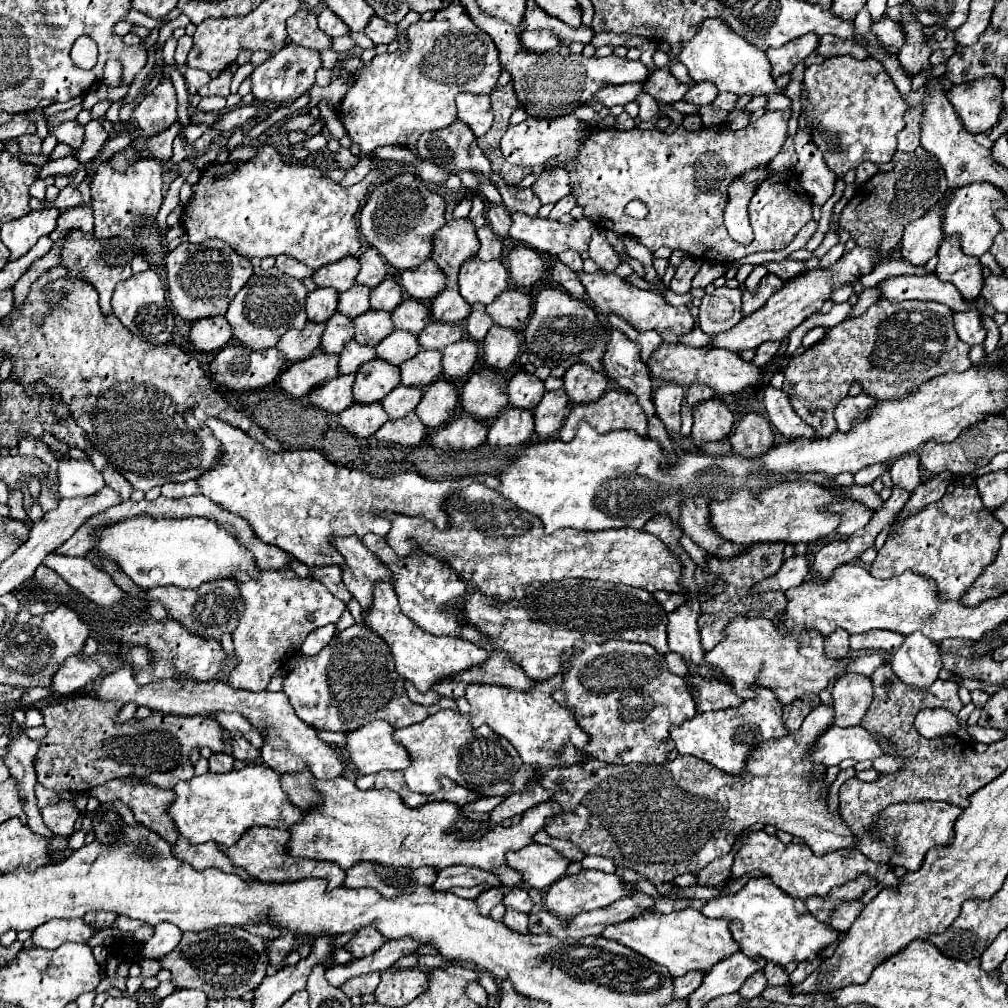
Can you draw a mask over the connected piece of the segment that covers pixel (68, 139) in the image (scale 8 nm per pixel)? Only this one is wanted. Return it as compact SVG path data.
M65 120L55 128L49 128L49 134L57 138L57 142L69 144L73 148L79 148L83 144L83 126L77 120Z

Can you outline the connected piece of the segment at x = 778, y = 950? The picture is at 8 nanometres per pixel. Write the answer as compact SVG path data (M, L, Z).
M749 878L739 892L707 902L701 908L701 914L707 918L725 918L729 922L733 940L739 944L743 954L763 956L765 960L781 966L787 966L791 960L801 962L815 958L815 954L819 954L827 942L839 938L831 926L823 926L821 922L815 922L811 914L807 914L803 900L783 894L783 890L775 888L769 878Z

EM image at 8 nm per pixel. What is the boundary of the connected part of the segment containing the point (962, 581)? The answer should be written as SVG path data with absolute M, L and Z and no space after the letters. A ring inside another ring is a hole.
M955 486L955 490L945 494L939 502L927 504L901 524L891 526L887 542L877 552L871 574L883 580L911 570L933 578L941 600L959 600L983 568L995 560L1003 532L1005 526L995 522L993 514L981 504L975 486Z

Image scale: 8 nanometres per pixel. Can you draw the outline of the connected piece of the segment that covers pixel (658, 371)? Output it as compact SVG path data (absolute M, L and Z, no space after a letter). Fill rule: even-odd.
M663 344L647 362L653 378L663 382L675 382L679 386L691 386L695 382L713 388L715 394L737 394L749 386L761 382L761 368L745 362L739 354L721 348L691 348L683 344Z

